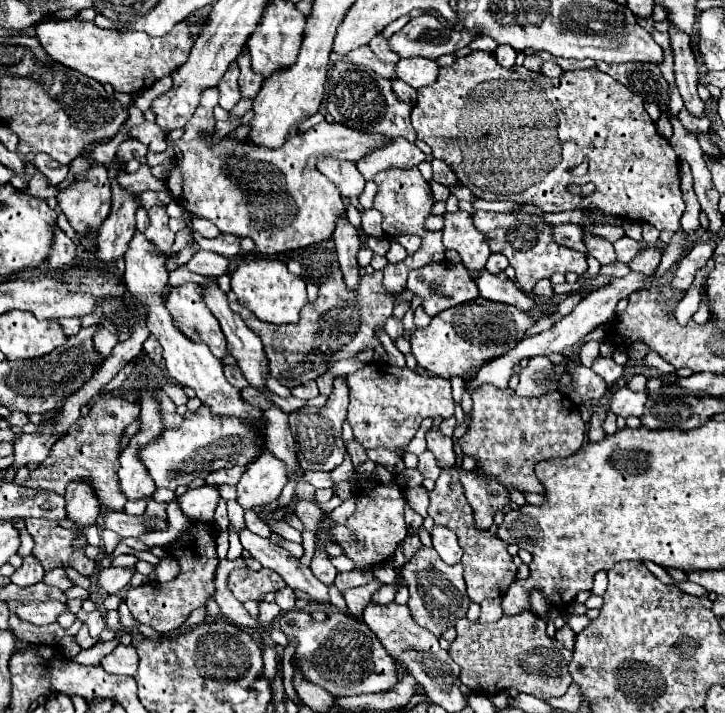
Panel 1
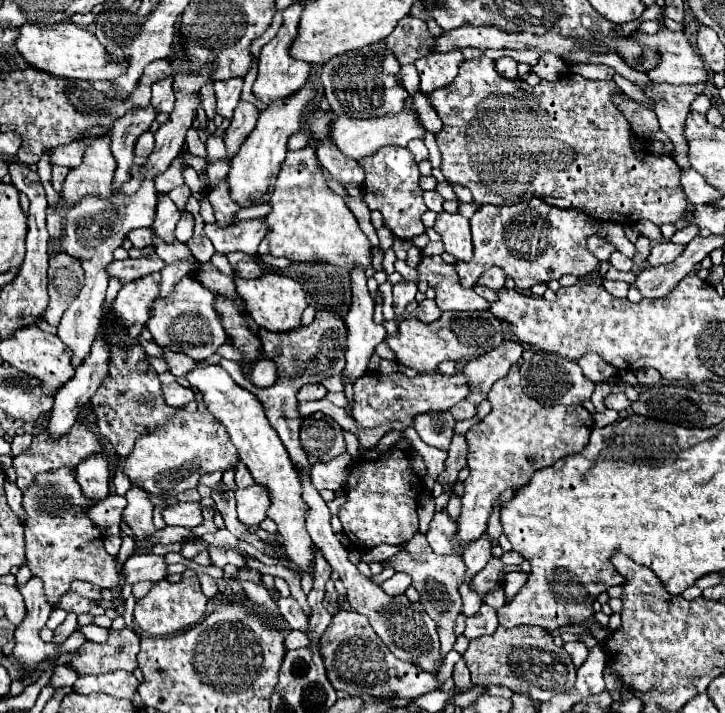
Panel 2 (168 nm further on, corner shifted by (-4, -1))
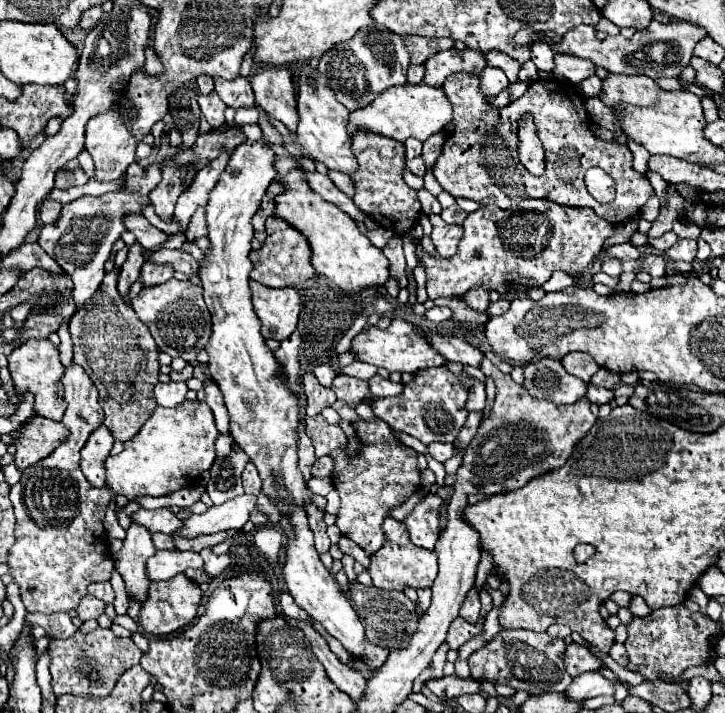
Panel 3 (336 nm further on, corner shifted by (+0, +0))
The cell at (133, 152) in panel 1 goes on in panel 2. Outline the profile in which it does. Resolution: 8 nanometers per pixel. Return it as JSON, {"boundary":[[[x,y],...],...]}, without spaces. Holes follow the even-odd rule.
{"boundary":[[[145,132],[145,134],[141,134],[141,138],[135,144],[135,154],[147,158],[151,152],[153,152],[153,134]]]}

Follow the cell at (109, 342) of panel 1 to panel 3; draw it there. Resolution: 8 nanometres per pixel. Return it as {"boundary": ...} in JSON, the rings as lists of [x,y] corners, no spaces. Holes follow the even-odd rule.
{"boundary":[[[145,261],[141,267],[141,279],[145,285],[157,285],[157,283],[165,283],[173,277],[175,269],[171,265],[157,265],[151,261]]]}

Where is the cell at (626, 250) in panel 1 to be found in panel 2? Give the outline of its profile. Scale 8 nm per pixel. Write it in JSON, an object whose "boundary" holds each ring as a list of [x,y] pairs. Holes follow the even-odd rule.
{"boundary":[[[617,250],[611,254],[609,260],[611,260],[611,264],[613,264],[617,270],[623,270],[623,272],[629,272],[631,266],[633,266],[633,264],[631,264],[631,258],[627,258],[625,254],[621,254],[621,252],[617,252]]]}

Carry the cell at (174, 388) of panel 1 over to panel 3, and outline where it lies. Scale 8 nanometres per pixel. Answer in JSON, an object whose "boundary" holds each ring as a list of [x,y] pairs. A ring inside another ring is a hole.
{"boundary":[[[169,381],[169,383],[157,383],[155,385],[155,399],[157,399],[157,405],[161,405],[161,407],[181,405],[185,401],[185,395],[187,395],[185,383]]]}

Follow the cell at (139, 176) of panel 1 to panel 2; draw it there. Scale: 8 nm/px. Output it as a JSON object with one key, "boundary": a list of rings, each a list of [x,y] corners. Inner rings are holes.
{"boundary":[[[175,158],[173,164],[169,166],[169,170],[165,174],[161,174],[161,176],[155,178],[157,192],[169,192],[169,190],[181,186],[183,184],[183,176],[181,176],[183,168],[185,168],[185,162],[181,158]]]}

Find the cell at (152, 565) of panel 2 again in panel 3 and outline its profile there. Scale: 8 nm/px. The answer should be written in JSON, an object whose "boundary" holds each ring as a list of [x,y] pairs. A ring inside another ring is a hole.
{"boundary":[[[157,551],[149,561],[147,561],[147,573],[149,579],[153,581],[165,581],[171,579],[185,569],[201,569],[203,561],[199,553],[193,551]]]}

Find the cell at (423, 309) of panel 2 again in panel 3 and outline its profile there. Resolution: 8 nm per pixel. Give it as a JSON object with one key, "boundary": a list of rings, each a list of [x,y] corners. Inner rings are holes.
{"boundary":[[[433,307],[425,313],[425,317],[433,323],[443,323],[443,321],[449,321],[451,319],[451,311],[447,307]]]}

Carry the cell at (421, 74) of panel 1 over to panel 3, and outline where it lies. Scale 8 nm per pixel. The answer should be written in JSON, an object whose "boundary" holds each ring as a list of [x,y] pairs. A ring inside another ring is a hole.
{"boundary":[[[441,51],[433,57],[429,57],[429,61],[425,63],[425,81],[427,85],[433,87],[441,87],[445,83],[445,79],[453,73],[469,73],[469,75],[481,75],[481,71],[485,69],[487,59],[481,51]]]}

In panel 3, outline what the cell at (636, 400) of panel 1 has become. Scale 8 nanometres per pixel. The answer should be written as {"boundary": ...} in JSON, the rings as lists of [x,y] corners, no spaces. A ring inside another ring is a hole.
{"boundary":[[[587,385],[587,393],[585,397],[591,401],[591,403],[597,403],[597,405],[603,405],[603,403],[609,403],[613,399],[613,391],[611,389],[605,389],[605,387],[597,387],[597,385]]]}

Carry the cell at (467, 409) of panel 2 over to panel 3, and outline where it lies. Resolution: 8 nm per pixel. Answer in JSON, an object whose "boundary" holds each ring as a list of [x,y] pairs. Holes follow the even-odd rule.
{"boundary":[[[475,379],[475,383],[469,389],[469,411],[483,411],[485,409],[485,383]]]}

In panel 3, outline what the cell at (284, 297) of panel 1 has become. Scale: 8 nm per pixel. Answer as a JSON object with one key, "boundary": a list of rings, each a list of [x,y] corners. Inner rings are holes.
{"boundary":[[[251,281],[253,307],[263,327],[265,339],[287,339],[299,321],[301,299],[295,289],[269,289],[257,281]]]}

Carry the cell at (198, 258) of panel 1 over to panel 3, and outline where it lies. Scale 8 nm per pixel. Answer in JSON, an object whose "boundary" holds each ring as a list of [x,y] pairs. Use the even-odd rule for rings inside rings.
{"boundary":[[[273,215],[267,219],[267,227],[285,231],[285,245],[269,241],[269,243],[263,243],[263,247],[259,251],[253,251],[251,259],[253,259],[255,267],[251,271],[251,279],[259,281],[267,287],[299,287],[303,281],[315,277],[317,271],[311,265],[311,249],[309,249],[309,241],[305,239],[305,235],[301,235],[301,231],[297,231],[285,219],[273,217]]]}

